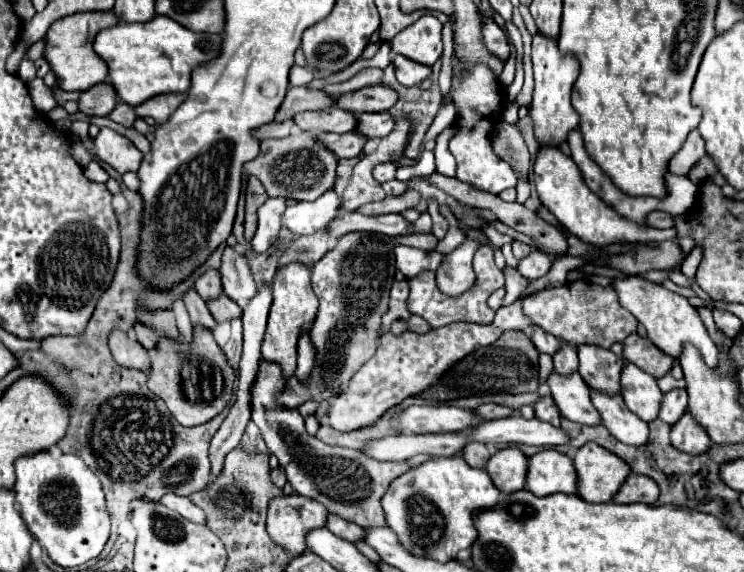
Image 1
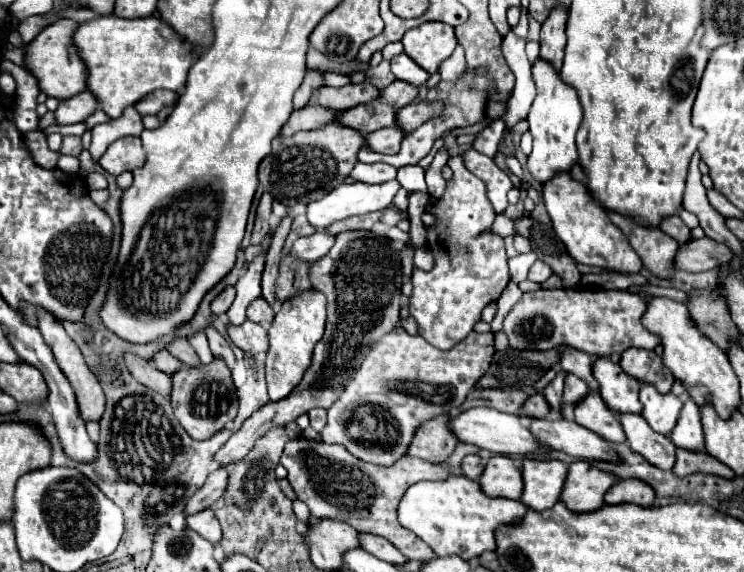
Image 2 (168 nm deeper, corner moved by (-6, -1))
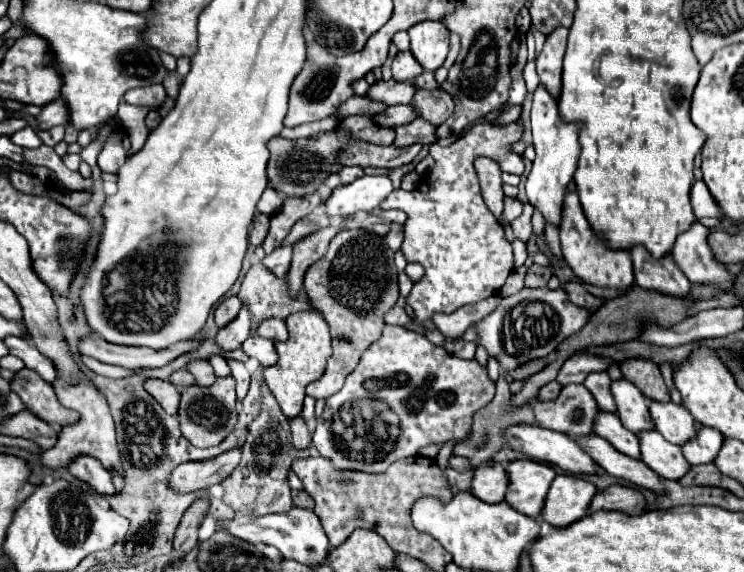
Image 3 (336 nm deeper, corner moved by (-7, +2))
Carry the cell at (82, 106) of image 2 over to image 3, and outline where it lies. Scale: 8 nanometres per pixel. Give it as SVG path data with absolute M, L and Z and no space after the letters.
M61 98L57 100L51 100L49 104L43 106L41 114L35 116L37 124L39 124L39 130L49 130L53 126L59 126L59 124L67 124L67 108L65 108L65 102Z

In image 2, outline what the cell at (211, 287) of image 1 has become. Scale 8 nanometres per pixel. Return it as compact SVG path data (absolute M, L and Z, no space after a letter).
M226 287L214 301L212 301L212 313L214 315L218 315L218 313L226 313L228 309L230 309L230 305L232 305L232 301L234 301L234 295L236 295L236 291L234 291L234 287Z

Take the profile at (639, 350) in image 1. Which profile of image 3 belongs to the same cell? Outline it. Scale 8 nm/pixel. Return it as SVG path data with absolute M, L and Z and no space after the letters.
M625 360L621 362L621 372L623 372L623 378L635 384L649 400L655 400L655 402L671 400L657 364L649 360Z

